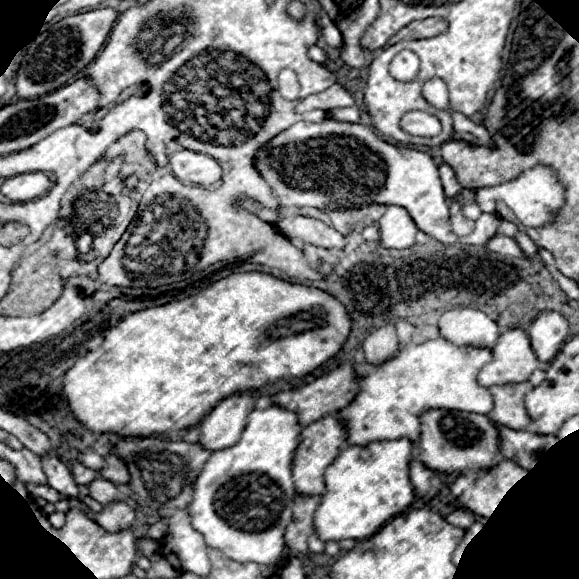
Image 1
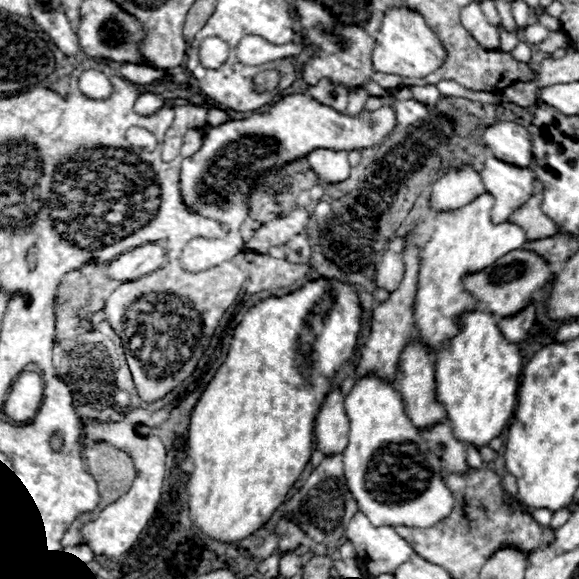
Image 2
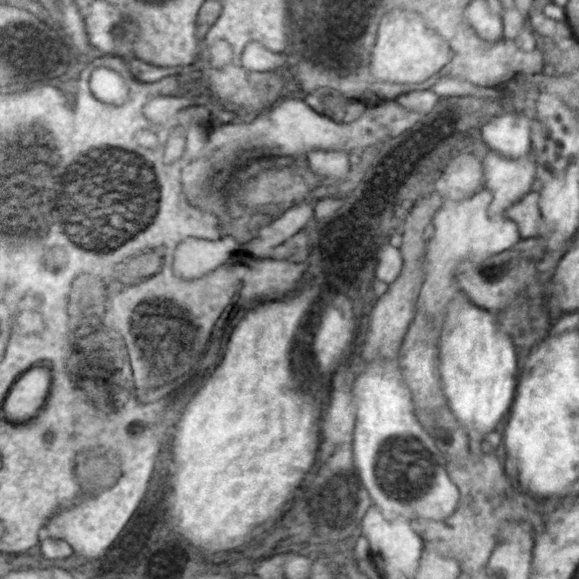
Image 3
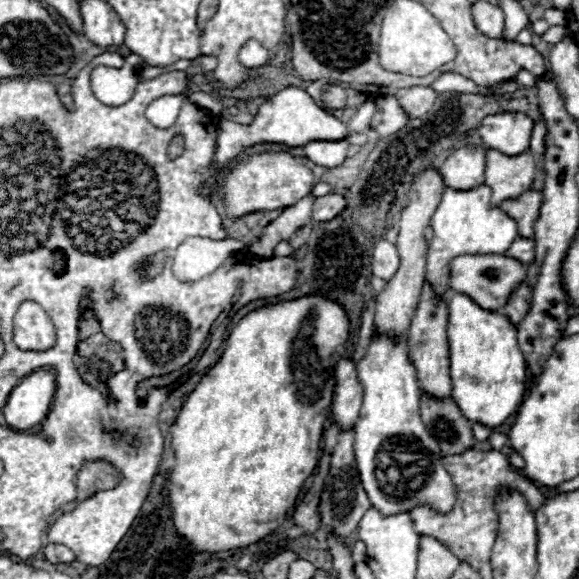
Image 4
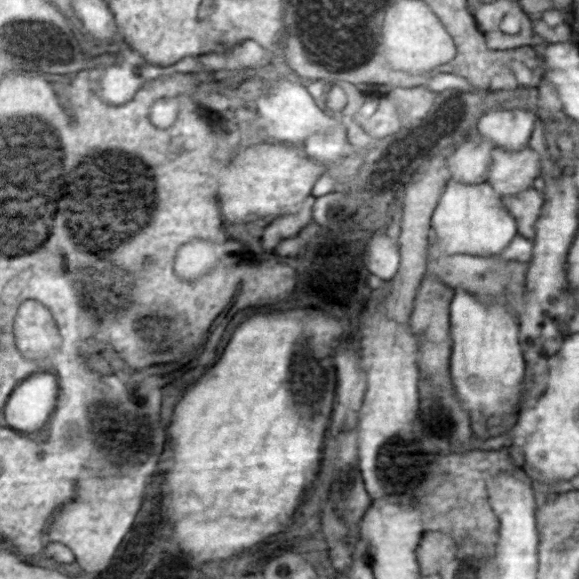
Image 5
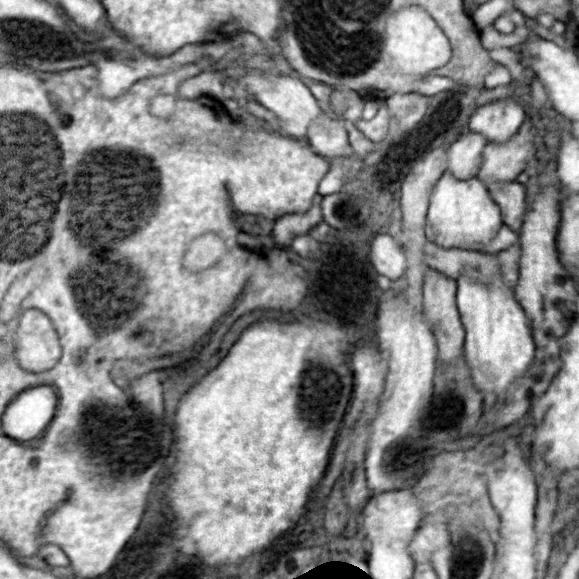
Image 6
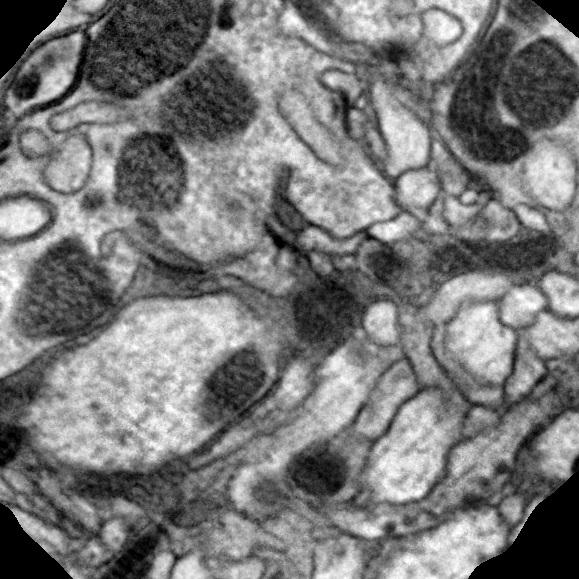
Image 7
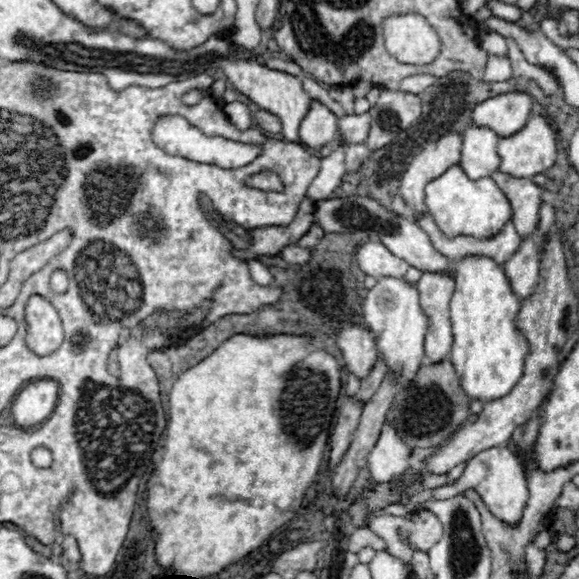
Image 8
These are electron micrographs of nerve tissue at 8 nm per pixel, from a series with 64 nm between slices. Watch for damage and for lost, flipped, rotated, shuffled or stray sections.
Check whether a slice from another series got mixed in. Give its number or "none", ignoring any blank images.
none

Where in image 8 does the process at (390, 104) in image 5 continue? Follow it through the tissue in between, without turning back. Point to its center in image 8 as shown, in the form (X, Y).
(356, 128)

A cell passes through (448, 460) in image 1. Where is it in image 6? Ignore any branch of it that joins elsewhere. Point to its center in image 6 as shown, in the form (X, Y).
(452, 263)

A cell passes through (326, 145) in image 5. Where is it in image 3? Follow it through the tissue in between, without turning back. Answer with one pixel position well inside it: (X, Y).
(334, 165)

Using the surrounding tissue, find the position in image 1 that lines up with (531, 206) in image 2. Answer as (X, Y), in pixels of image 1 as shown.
(518, 389)

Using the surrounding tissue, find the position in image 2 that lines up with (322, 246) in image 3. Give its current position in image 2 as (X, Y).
(323, 248)

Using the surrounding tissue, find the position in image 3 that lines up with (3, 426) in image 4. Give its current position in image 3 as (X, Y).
(1, 421)

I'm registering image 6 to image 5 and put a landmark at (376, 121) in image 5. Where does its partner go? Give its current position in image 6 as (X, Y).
(375, 125)

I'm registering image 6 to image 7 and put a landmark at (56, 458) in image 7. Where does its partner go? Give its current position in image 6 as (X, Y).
(232, 565)

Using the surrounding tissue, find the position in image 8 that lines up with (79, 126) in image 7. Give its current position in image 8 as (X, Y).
(23, 286)

